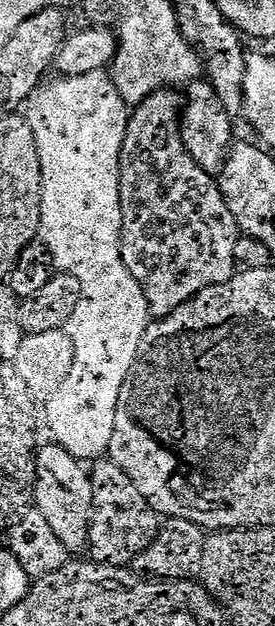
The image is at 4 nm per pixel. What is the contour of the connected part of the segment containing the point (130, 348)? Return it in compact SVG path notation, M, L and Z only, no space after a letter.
M97 69L87 73L72 73L69 75L55 76L55 81L51 79L43 80L35 87L29 98L24 104L24 116L28 127L32 127L32 135L36 139L36 151L40 155L40 171L42 172L42 206L40 207L40 221L37 236L40 238L46 250L50 252L52 265L55 270L70 273L80 283L80 303L76 311L72 311L72 319L66 325L66 332L70 333L72 342L75 343L75 362L72 365L71 374L64 380L63 386L56 396L49 401L48 410L44 413L44 421L50 424L50 429L54 432L53 440L64 451L68 451L74 458L83 463L94 463L99 459L105 458L110 451L112 443L112 431L116 427L116 411L120 403L120 395L124 383L134 366L134 360L138 354L140 343L144 339L146 329L152 324L152 314L148 307L148 299L144 299L144 291L140 283L128 271L128 267L122 258L122 208L120 207L120 159L122 158L122 144L126 128L130 122L131 106L124 103L120 91L116 91L113 76L108 75L106 69Z

